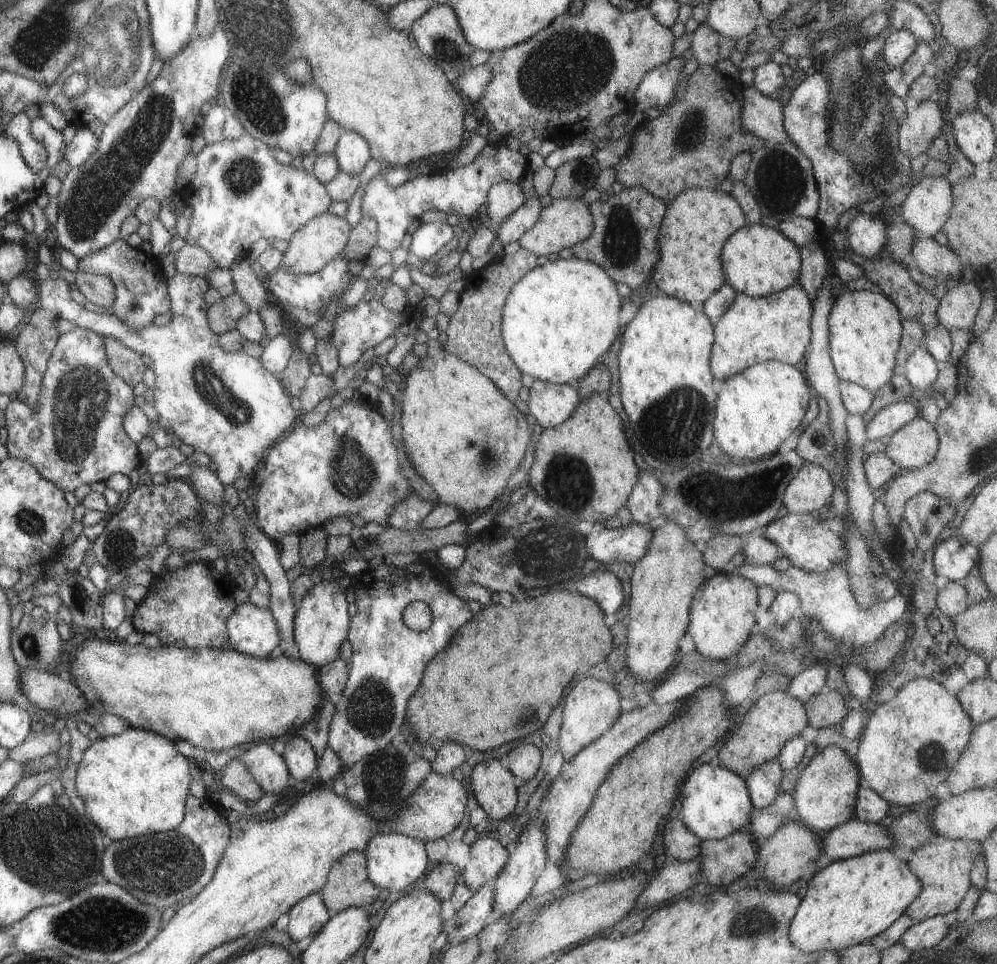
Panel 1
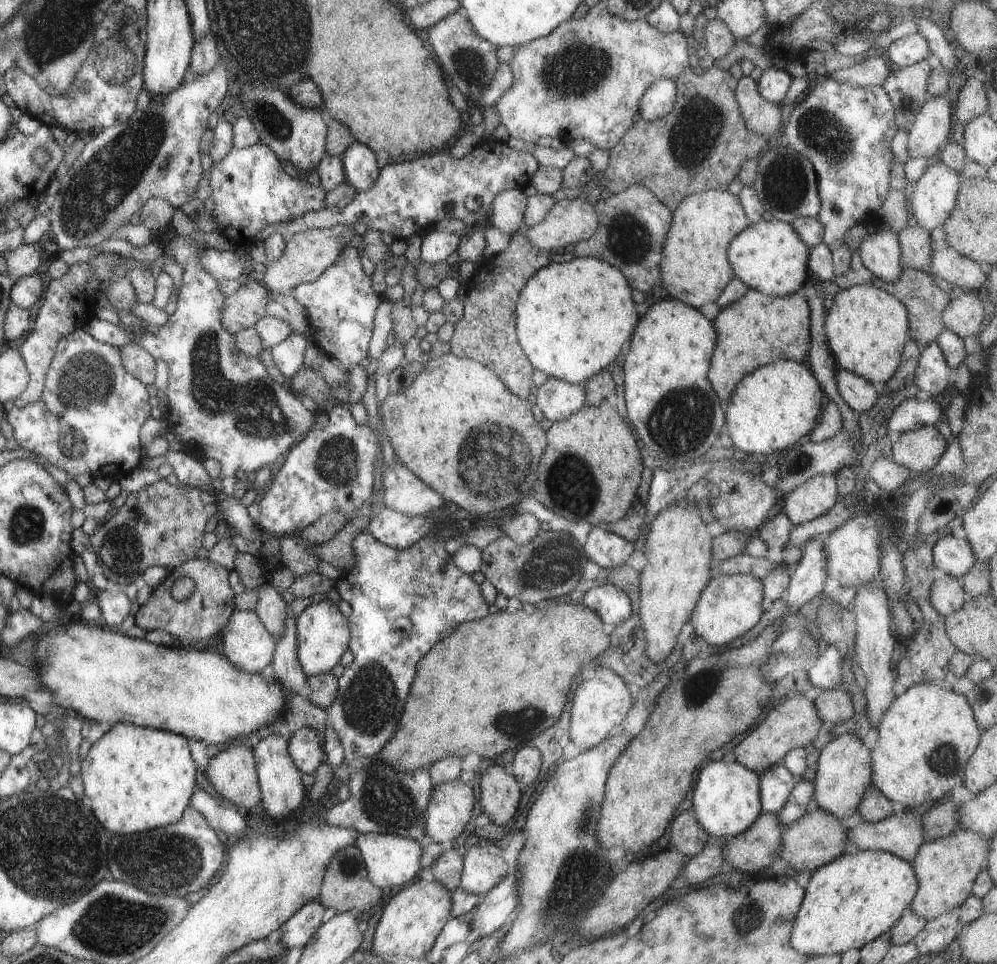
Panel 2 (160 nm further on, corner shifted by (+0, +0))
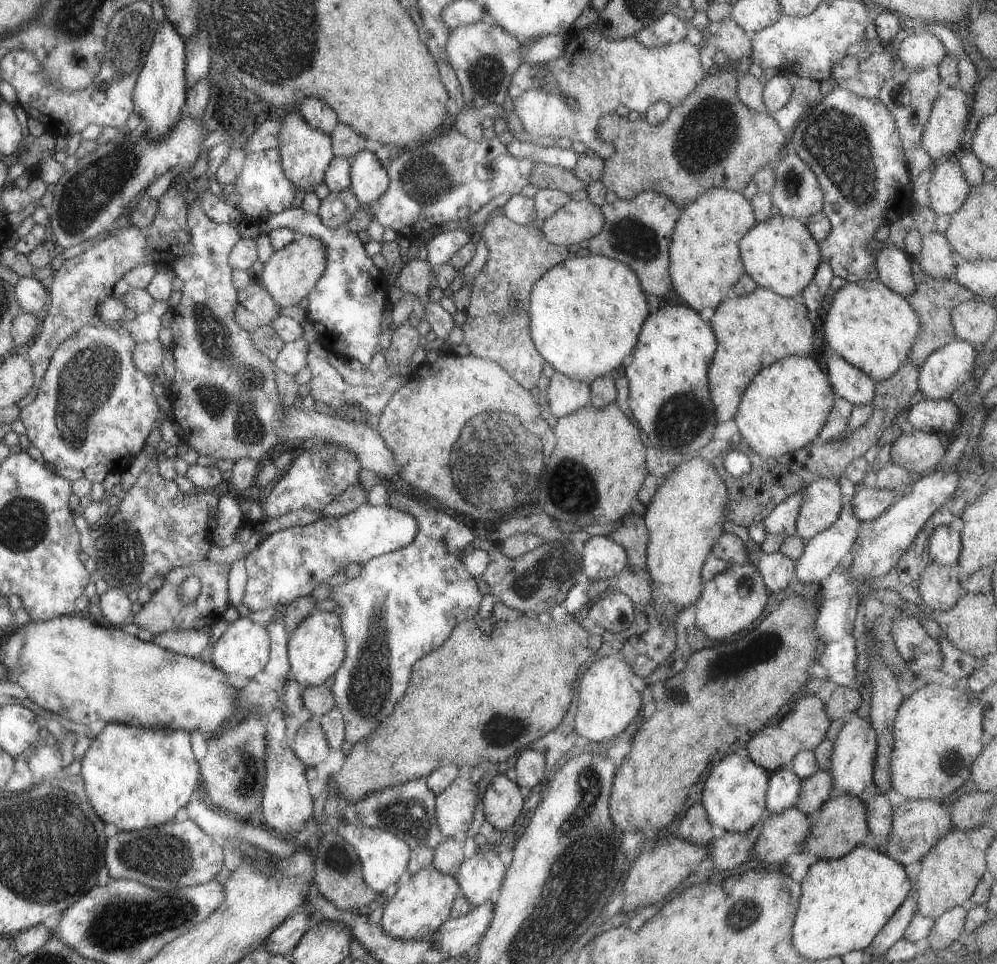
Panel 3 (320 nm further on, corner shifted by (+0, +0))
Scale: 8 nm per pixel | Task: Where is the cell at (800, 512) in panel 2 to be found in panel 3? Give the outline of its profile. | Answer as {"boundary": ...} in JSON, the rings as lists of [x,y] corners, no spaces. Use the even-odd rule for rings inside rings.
{"boundary":[[[816,478],[802,490],[802,503],[795,518],[795,536],[807,540],[829,528],[836,521],[843,503],[836,481]]]}

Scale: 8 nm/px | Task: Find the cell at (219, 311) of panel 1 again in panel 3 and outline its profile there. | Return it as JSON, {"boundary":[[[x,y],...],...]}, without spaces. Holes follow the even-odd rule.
{"boundary":[[[255,279],[246,288],[237,291],[237,306],[234,310],[235,322],[250,333],[259,327],[269,325],[280,314],[273,299]]]}

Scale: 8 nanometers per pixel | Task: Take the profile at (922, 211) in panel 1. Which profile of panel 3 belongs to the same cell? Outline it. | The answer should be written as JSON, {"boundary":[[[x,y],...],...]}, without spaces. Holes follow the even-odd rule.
{"boundary":[[[956,154],[949,155],[944,162],[939,162],[930,177],[929,208],[936,214],[953,214],[968,195],[970,186],[965,182],[956,157]]]}

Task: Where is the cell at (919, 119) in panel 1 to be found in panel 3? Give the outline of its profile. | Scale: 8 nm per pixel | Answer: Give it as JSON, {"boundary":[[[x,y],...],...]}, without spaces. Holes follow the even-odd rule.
{"boundary":[[[949,87],[937,95],[920,138],[920,147],[930,156],[931,160],[937,160],[941,156],[947,158],[965,146],[968,135],[966,126],[968,118],[971,116],[969,109],[967,95],[957,87]]]}

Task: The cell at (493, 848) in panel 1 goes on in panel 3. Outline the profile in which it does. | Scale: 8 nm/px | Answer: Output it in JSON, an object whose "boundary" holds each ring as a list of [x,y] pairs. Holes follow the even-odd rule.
{"boundary":[[[482,845],[472,858],[458,866],[453,877],[465,900],[476,907],[498,890],[505,871],[498,855]]]}

